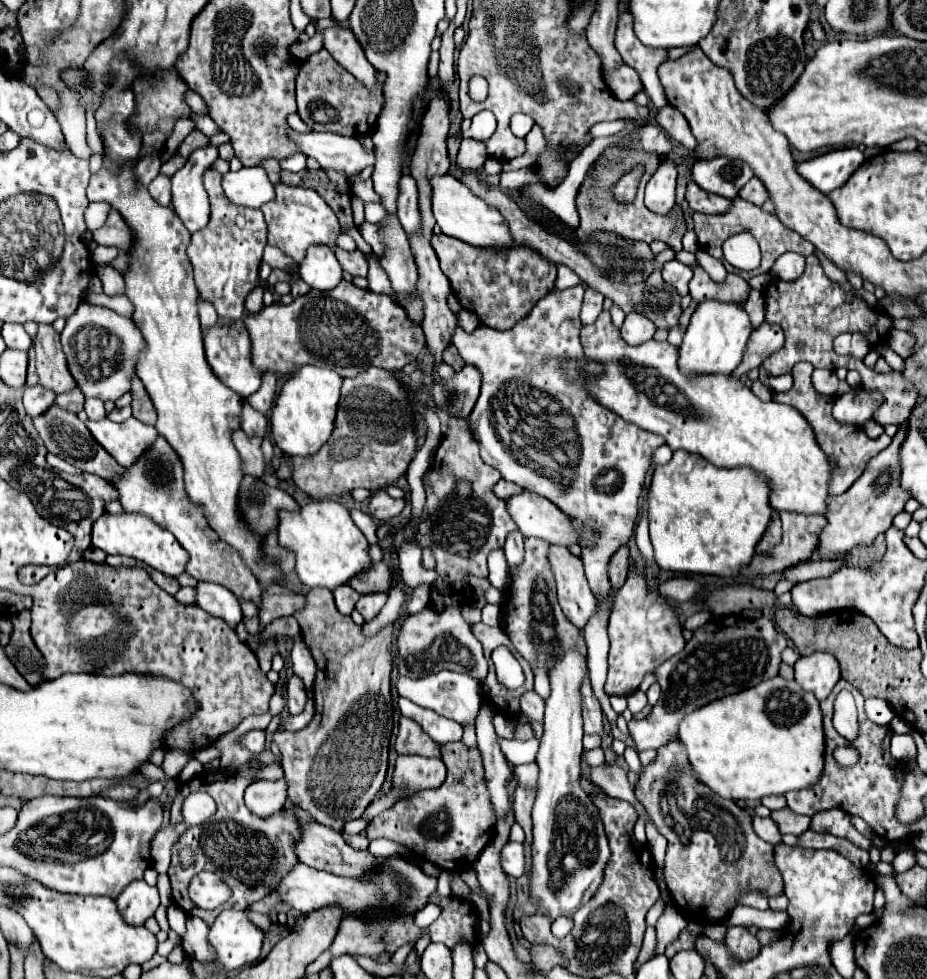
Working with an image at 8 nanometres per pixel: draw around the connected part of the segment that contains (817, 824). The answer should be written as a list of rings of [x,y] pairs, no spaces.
[[[830,809],[830,811],[822,811],[822,813],[814,815],[812,829],[814,831],[828,831],[836,837],[848,837],[856,845],[870,849],[870,841],[866,837],[858,837],[858,831],[850,823],[850,815],[840,809]]]

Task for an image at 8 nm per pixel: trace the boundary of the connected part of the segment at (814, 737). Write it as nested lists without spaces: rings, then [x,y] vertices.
[[[780,675],[774,677],[774,679],[766,679],[766,681],[750,687],[750,689],[744,689],[740,693],[726,695],[722,699],[716,699],[712,703],[706,703],[704,707],[694,709],[692,713],[688,713],[682,719],[680,729],[678,729],[678,739],[680,739],[680,743],[686,749],[686,755],[688,755],[688,761],[690,761],[690,767],[692,767],[694,777],[700,783],[704,783],[706,787],[710,787],[716,795],[720,795],[724,799],[732,799],[732,801],[738,801],[738,799],[744,799],[744,801],[750,801],[752,799],[752,801],[756,801],[756,799],[762,799],[766,795],[784,795],[788,791],[798,791],[798,789],[804,789],[804,787],[814,785],[818,781],[818,775],[822,773],[822,715],[820,715],[818,701],[808,691],[802,691],[802,687],[796,681],[786,681]]]

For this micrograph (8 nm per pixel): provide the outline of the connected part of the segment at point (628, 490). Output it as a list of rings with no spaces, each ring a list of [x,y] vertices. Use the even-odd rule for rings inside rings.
[[[584,287],[550,291],[512,329],[500,331],[480,325],[468,333],[456,325],[452,333],[452,345],[456,345],[460,357],[468,365],[474,365],[482,375],[482,391],[468,417],[474,439],[480,445],[482,459],[498,469],[506,481],[514,481],[522,489],[550,499],[556,507],[566,511],[566,515],[578,519],[578,523],[594,523],[594,527],[602,527],[602,531],[606,531],[598,547],[582,547],[582,561],[592,591],[610,593],[612,587],[608,583],[606,563],[610,561],[610,555],[620,545],[626,545],[634,533],[642,485],[646,481],[652,455],[664,443],[664,439],[634,427],[624,419],[618,419],[618,415],[606,411],[606,407],[590,399],[586,391],[582,391],[576,383],[570,383],[562,373],[560,361],[582,357],[582,345],[578,337],[582,326],[579,317],[582,299]]]

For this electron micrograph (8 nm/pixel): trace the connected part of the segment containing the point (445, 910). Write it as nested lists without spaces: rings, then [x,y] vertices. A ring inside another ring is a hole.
[[[444,897],[444,899],[434,899],[434,901],[442,905],[442,913],[428,927],[432,941],[440,941],[452,947],[460,939],[466,939],[472,945],[476,945],[478,939],[474,939],[474,927],[476,927],[478,915],[472,903],[462,897]]]

